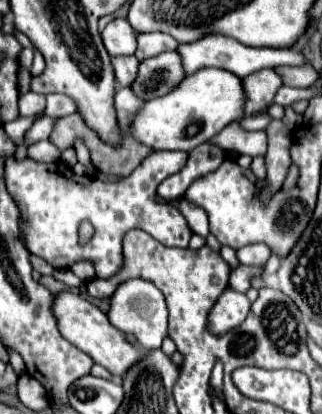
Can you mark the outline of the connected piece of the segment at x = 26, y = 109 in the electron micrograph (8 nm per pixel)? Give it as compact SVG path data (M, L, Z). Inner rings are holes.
M29 91L21 95L18 101L19 115L22 117L34 116L44 111L46 106L46 96Z

